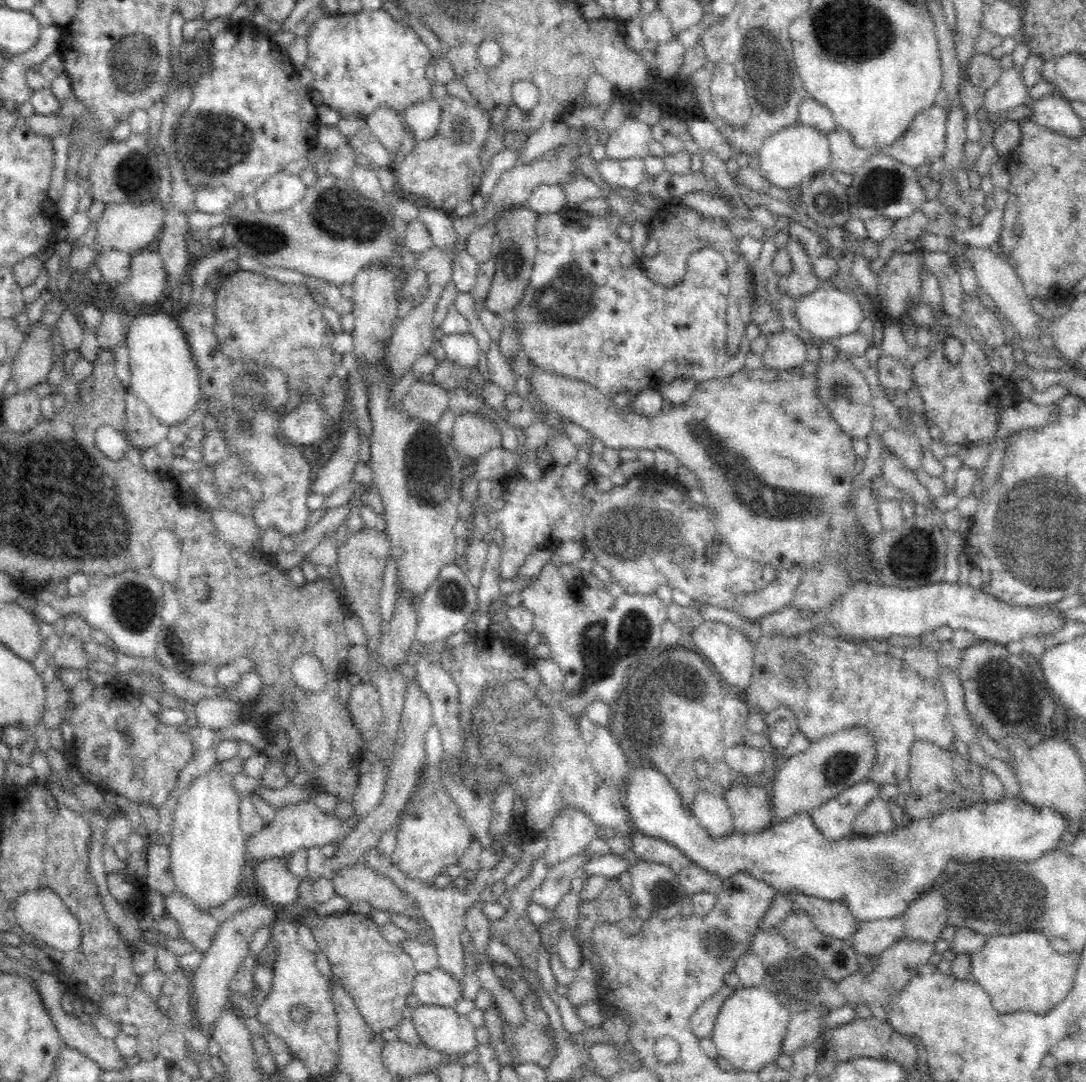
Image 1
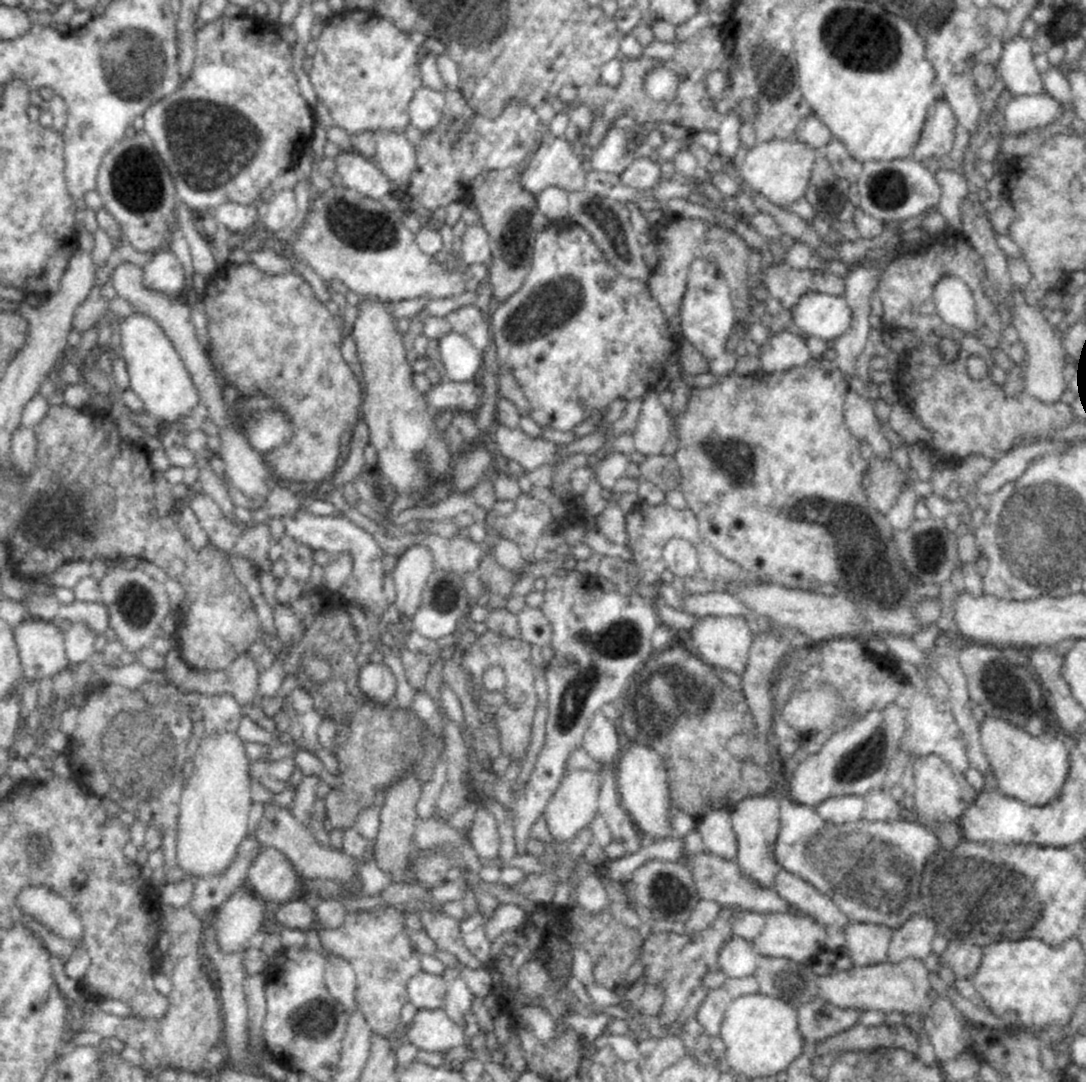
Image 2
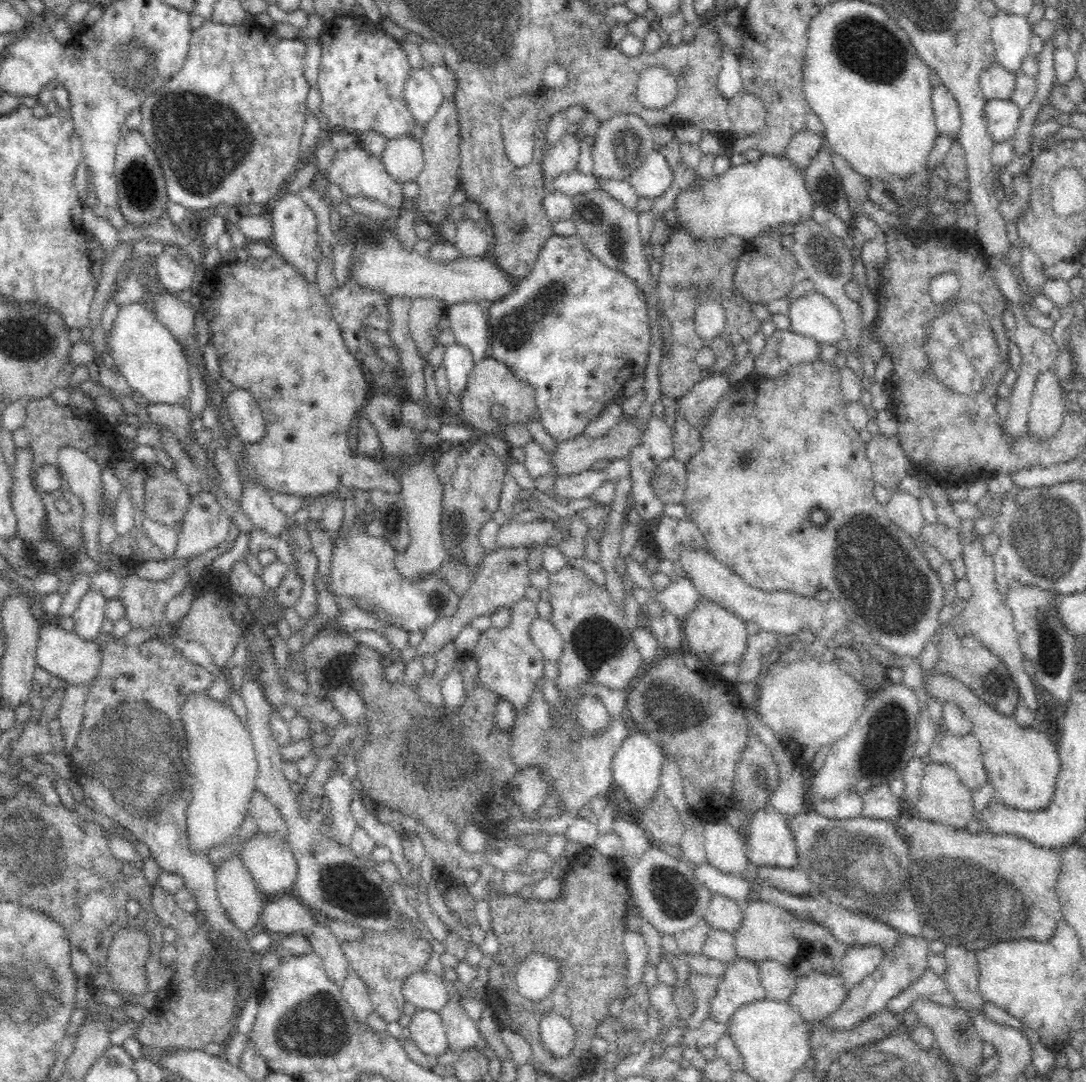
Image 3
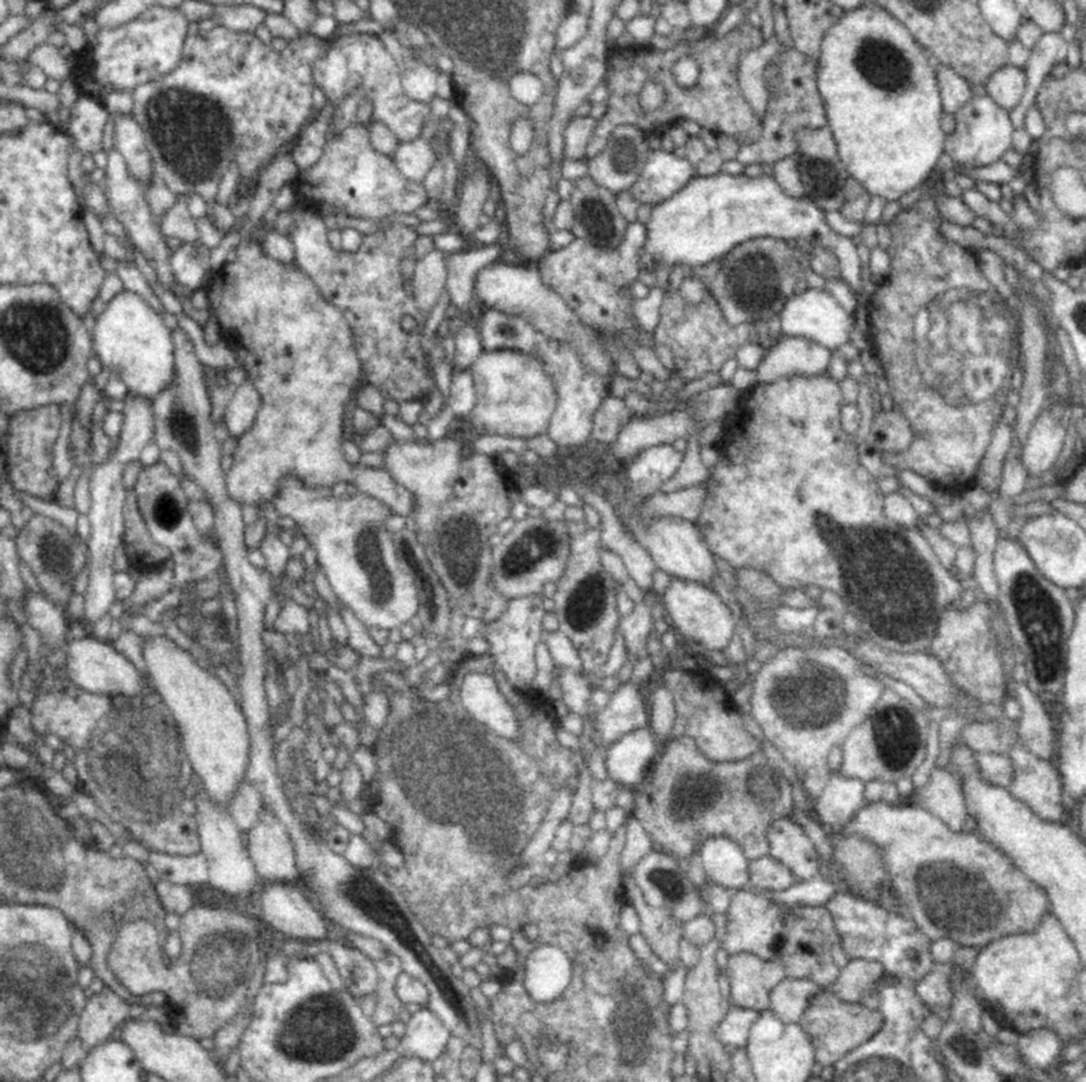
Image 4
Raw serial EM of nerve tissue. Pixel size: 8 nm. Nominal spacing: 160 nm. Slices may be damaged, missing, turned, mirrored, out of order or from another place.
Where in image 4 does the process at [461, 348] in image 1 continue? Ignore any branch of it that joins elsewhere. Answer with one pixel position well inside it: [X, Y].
[463, 393]

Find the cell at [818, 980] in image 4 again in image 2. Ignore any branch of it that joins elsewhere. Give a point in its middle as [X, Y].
[825, 949]

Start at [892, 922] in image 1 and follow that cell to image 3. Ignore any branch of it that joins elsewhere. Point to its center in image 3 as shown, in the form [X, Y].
[859, 963]

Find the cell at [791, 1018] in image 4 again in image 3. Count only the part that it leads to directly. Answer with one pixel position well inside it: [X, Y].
[817, 996]

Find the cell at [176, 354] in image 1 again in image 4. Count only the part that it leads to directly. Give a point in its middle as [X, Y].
[130, 338]

